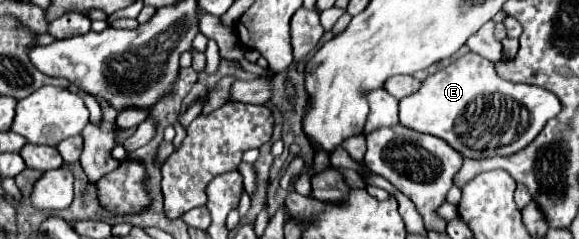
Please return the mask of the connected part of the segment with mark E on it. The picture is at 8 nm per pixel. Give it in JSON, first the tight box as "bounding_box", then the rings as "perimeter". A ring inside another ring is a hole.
{"bounding_box":[399,52,561,158],"perimeter":[[[469,52],[457,58],[447,68],[427,76],[415,94],[399,100],[399,124],[415,132],[425,132],[445,140],[449,146],[459,150],[465,158],[491,158],[491,156],[509,156],[515,154],[517,150],[523,150],[543,130],[547,120],[559,114],[559,110],[561,110],[561,100],[547,88],[501,80],[493,70],[493,62],[481,58],[479,54]]]}

